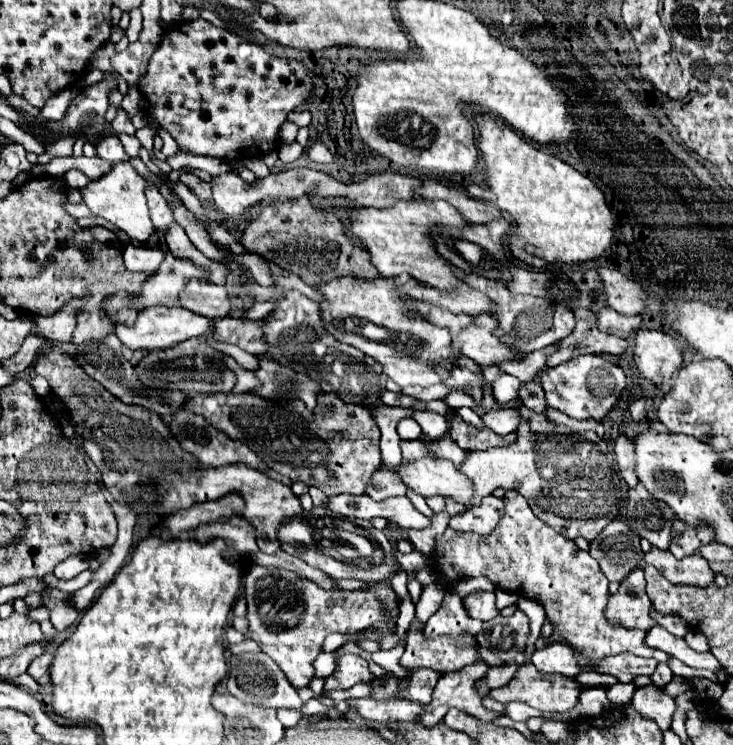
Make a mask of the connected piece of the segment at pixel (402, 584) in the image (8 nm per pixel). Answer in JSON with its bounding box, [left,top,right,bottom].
[389,575,409,601]

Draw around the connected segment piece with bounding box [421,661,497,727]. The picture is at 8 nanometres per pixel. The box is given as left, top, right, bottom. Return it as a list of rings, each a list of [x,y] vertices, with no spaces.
[[[477,661],[453,674],[443,673],[435,687],[433,701],[425,705],[425,711],[421,711],[421,723],[425,727],[437,725],[451,707],[457,707],[459,711],[465,711],[479,720],[493,722],[497,717],[481,705],[477,689],[477,683],[485,677],[487,669],[489,667],[485,663]]]

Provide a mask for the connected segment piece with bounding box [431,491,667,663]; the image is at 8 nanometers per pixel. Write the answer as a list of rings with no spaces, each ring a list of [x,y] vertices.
[[[517,491],[505,493],[503,499],[505,499],[505,517],[495,527],[493,535],[487,535],[487,537],[461,535],[457,531],[447,529],[443,535],[437,537],[437,549],[435,549],[435,555],[431,557],[435,569],[445,573],[445,565],[447,565],[453,573],[453,575],[447,575],[447,579],[451,583],[457,583],[463,577],[485,575],[497,587],[503,587],[505,591],[511,591],[519,597],[529,597],[529,599],[541,603],[547,611],[549,621],[555,625],[555,633],[551,635],[551,641],[561,637],[561,639],[569,641],[571,645],[575,645],[577,649],[581,649],[587,657],[603,659],[607,655],[629,651],[629,653],[635,653],[635,655],[641,655],[641,657],[655,657],[657,661],[665,663],[667,653],[643,645],[645,631],[625,629],[623,625],[611,623],[605,617],[605,609],[607,609],[607,603],[609,603],[609,589],[607,589],[609,581],[605,579],[605,575],[601,575],[601,571],[597,571],[597,563],[593,563],[593,557],[589,557],[589,553],[585,553],[585,551],[579,551],[577,545],[571,539],[565,539],[563,535],[555,533],[545,521],[541,521],[531,511],[531,507],[525,503],[525,497],[521,497]]]

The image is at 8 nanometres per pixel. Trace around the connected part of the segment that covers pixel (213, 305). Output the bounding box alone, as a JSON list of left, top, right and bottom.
[179,279,231,319]

